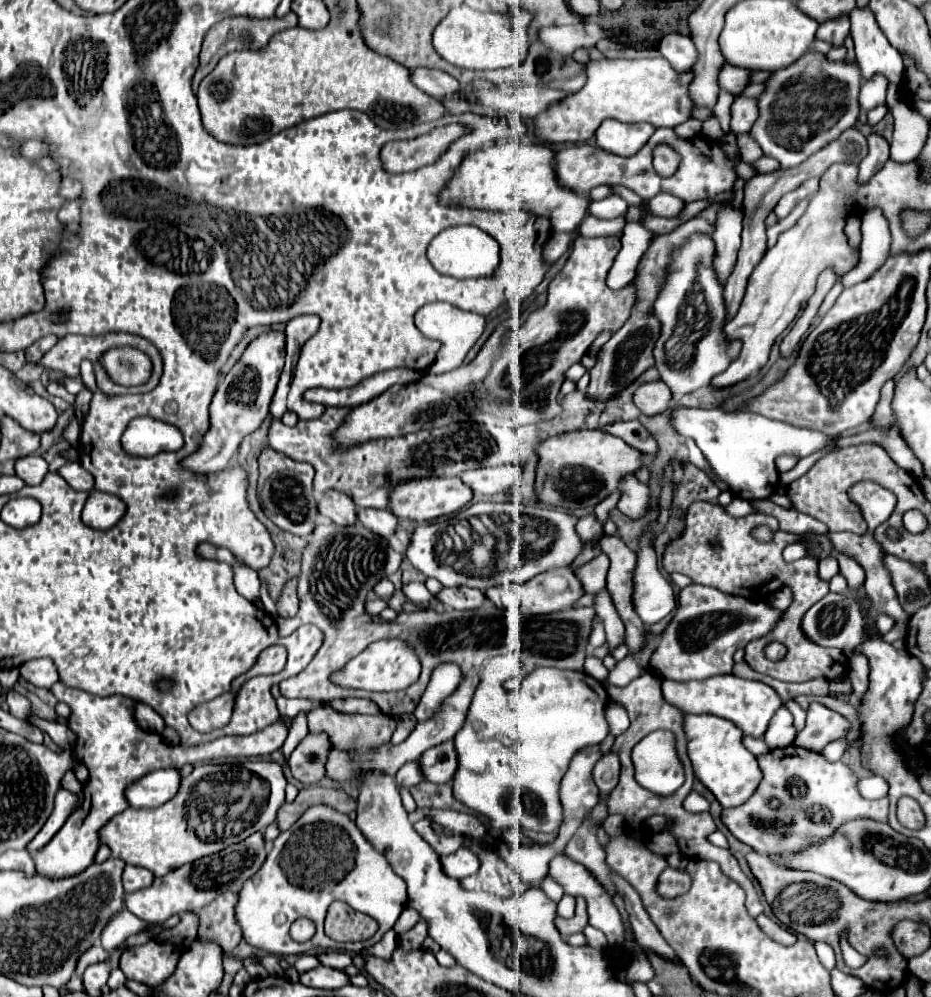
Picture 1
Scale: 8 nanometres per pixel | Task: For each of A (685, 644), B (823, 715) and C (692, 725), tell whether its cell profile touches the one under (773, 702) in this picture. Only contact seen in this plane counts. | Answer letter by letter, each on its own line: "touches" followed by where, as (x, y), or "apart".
A: touches (695, 679)
B: apart
C: touches (721, 718)

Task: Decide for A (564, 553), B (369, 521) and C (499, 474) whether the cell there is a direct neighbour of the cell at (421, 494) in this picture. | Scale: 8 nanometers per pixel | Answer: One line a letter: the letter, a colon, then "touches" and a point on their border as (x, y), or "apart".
A: touches (431, 521)
B: touches (394, 514)
C: touches (466, 484)

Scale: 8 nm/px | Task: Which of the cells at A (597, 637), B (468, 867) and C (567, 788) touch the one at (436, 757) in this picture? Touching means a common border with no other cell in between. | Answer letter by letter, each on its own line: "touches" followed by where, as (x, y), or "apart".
A: apart
B: apart
C: apart

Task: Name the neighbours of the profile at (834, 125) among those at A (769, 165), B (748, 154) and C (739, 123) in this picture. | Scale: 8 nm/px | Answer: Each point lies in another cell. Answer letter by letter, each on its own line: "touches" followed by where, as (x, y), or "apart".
A: touches (775, 158)
B: touches (757, 142)
C: touches (758, 114)

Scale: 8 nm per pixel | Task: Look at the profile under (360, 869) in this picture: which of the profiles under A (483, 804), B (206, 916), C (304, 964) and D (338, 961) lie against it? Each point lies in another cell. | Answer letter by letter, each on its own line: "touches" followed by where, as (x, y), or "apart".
A: apart
B: touches (235, 917)
C: touches (307, 952)
D: touches (332, 950)

